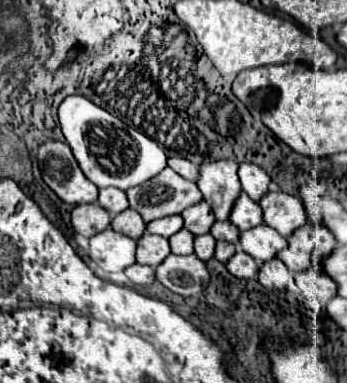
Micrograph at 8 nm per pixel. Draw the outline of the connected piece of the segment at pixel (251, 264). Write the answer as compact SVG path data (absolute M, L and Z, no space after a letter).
M238 250L238 252L228 260L226 268L228 268L228 272L234 274L236 278L248 278L248 280L250 280L250 278L256 278L256 274L258 274L258 270L260 270L258 262L256 262L252 256L248 256L244 250Z

